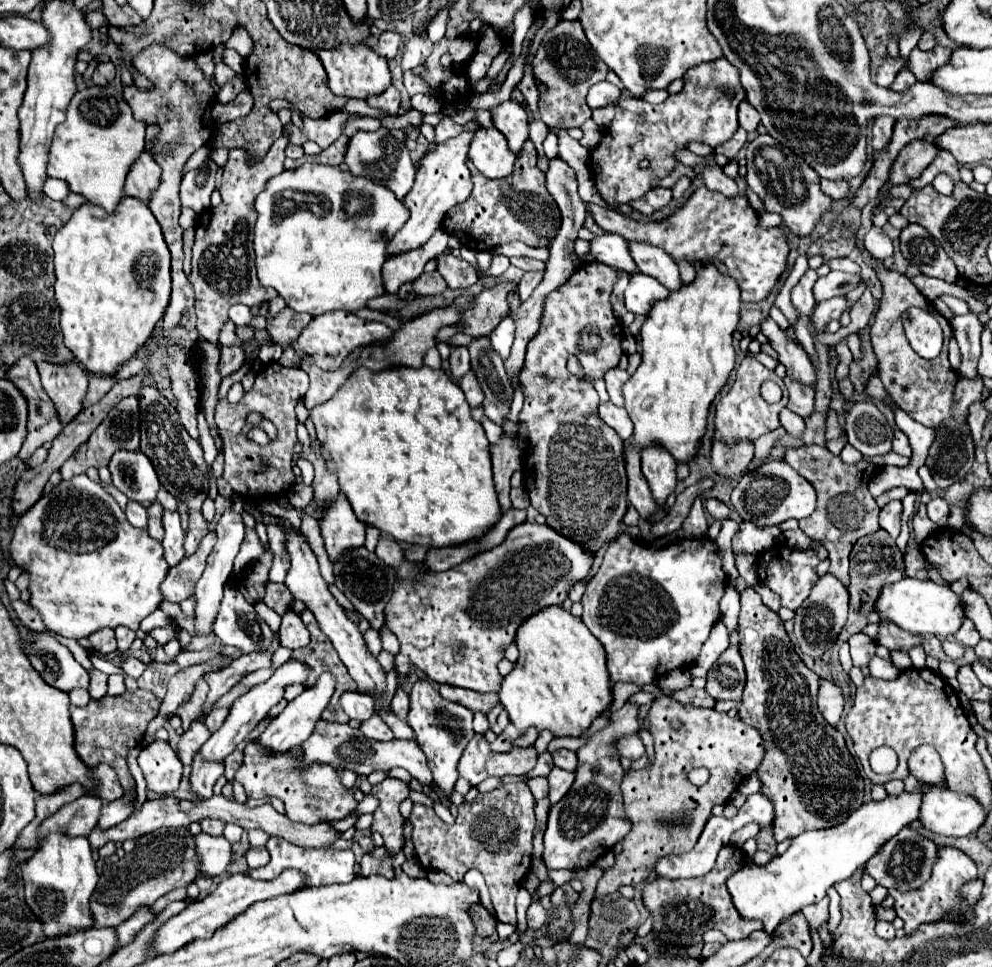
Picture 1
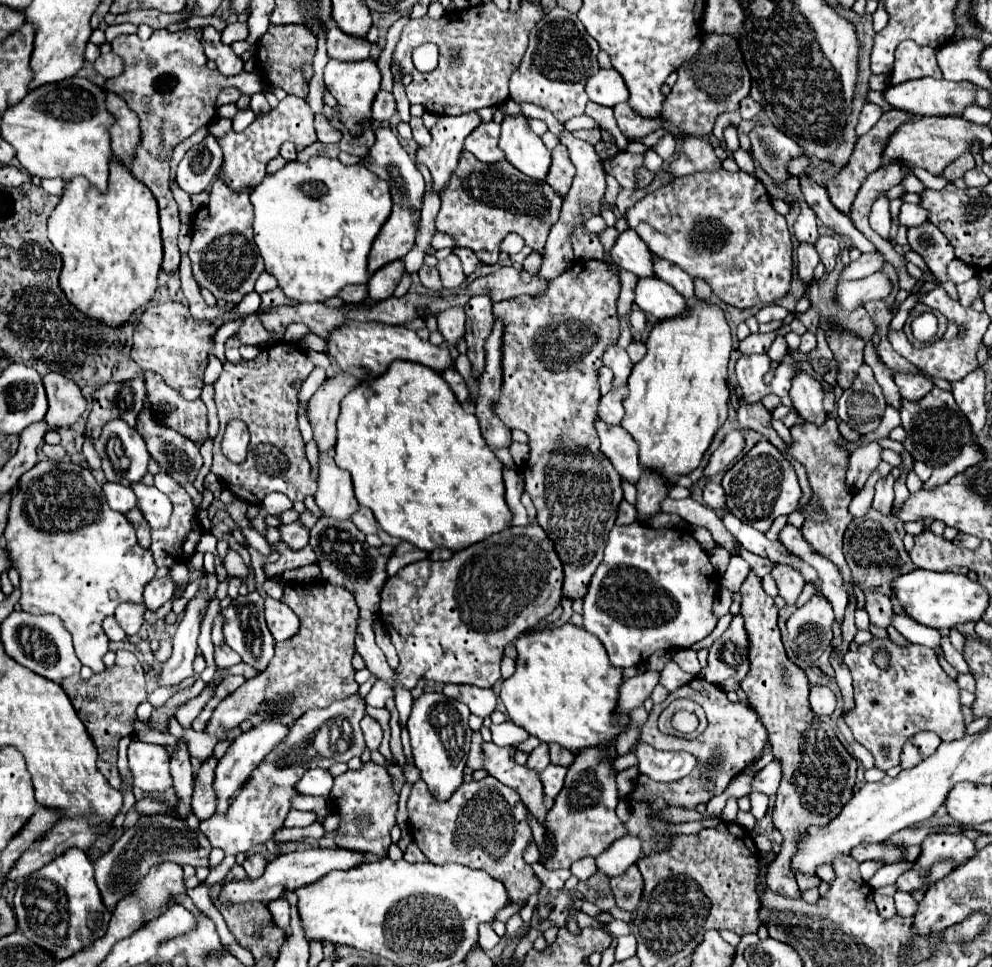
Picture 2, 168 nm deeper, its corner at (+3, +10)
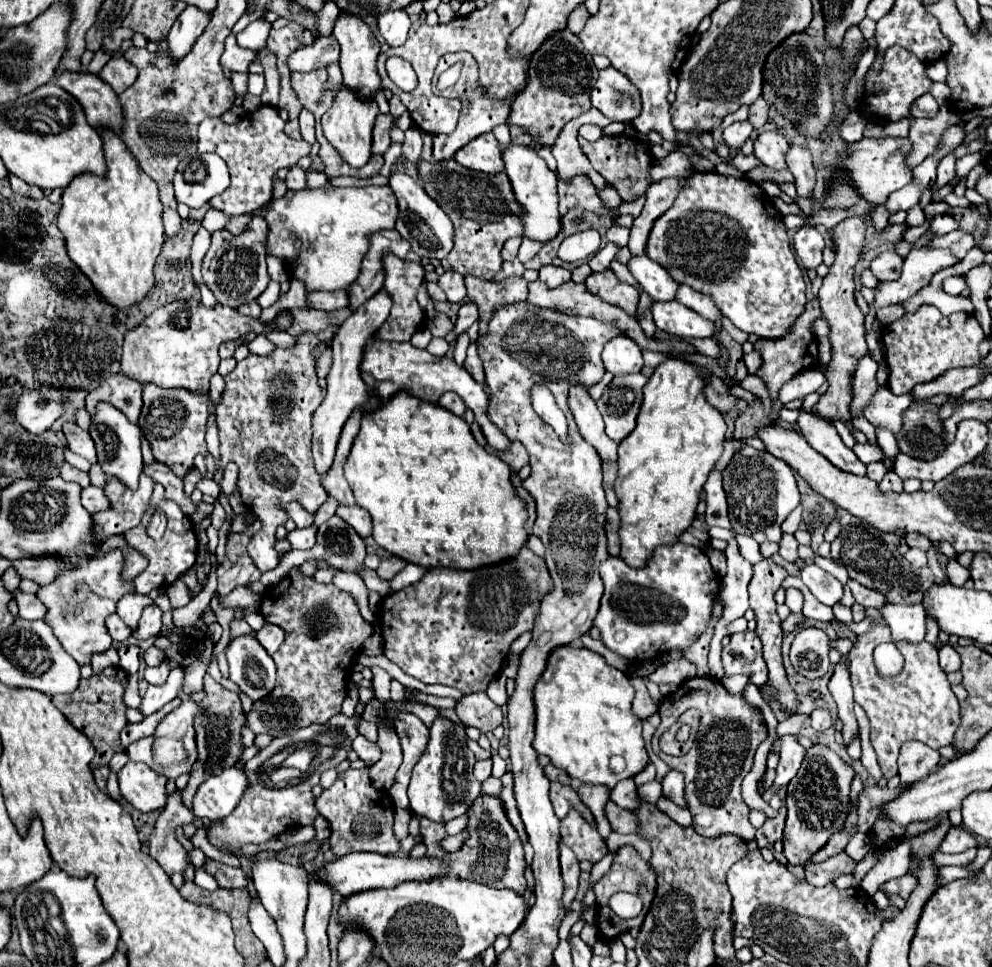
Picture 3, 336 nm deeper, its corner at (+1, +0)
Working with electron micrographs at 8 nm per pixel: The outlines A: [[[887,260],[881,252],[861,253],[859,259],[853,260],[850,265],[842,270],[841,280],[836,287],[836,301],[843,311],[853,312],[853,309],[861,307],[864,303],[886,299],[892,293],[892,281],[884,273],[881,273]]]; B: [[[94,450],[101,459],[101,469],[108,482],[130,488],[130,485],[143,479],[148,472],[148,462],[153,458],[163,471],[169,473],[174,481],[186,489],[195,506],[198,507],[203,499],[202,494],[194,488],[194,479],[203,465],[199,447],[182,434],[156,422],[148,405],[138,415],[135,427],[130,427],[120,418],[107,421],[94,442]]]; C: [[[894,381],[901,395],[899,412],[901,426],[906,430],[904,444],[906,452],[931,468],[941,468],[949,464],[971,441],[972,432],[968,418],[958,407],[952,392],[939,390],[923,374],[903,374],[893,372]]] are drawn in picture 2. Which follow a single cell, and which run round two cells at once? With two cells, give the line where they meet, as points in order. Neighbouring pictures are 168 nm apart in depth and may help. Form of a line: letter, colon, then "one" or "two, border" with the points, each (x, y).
A: two, border (879, 272), (876, 271), (861, 278), (841, 280)
B: two, border (135, 427), (136, 431), (143, 438), (146, 450), (151, 457)
C: two, border (934, 387), (920, 399), (901, 399)

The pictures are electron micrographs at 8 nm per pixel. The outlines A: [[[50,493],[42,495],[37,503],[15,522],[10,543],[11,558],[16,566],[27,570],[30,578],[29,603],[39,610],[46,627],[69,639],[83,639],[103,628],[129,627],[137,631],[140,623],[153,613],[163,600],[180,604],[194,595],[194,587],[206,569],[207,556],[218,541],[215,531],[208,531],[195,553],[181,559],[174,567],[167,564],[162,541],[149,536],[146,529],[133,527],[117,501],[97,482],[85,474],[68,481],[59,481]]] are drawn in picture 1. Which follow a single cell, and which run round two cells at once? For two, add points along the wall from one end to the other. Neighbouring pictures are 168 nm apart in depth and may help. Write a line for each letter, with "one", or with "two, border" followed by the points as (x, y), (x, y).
A: two, border (170, 567), (160, 583), (160, 593), (164, 599)

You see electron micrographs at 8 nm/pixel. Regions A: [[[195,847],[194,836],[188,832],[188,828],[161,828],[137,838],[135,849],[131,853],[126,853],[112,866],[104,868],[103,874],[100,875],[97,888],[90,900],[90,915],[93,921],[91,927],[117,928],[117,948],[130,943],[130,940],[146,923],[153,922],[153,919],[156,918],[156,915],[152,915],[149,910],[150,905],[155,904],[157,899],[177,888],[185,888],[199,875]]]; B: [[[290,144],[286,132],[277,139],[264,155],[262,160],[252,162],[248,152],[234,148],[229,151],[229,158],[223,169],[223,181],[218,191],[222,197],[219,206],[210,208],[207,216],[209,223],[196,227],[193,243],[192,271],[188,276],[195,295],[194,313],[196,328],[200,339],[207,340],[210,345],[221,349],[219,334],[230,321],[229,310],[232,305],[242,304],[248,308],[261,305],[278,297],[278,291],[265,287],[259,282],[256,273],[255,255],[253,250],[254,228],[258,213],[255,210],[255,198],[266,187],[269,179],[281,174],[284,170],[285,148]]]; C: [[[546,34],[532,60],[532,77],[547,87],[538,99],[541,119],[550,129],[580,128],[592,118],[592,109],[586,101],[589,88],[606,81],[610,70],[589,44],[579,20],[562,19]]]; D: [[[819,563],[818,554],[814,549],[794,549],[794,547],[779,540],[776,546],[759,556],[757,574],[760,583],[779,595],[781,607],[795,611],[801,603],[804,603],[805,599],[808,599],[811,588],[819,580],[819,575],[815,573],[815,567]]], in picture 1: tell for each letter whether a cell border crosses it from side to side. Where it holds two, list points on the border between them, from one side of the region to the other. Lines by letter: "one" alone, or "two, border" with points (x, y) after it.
A: two, border (148, 907), (141, 906), (115, 927)
B: one
C: one
D: one

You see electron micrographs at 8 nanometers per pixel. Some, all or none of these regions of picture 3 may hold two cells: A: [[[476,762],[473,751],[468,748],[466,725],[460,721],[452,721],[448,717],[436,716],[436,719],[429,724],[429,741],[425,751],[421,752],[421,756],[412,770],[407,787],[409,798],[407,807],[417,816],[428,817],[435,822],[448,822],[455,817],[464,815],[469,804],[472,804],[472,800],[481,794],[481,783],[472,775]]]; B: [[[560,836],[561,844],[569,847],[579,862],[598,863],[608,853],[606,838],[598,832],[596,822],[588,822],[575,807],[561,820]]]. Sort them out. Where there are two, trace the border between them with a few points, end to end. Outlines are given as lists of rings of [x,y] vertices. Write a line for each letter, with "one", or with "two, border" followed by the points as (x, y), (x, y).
A: one
B: one

